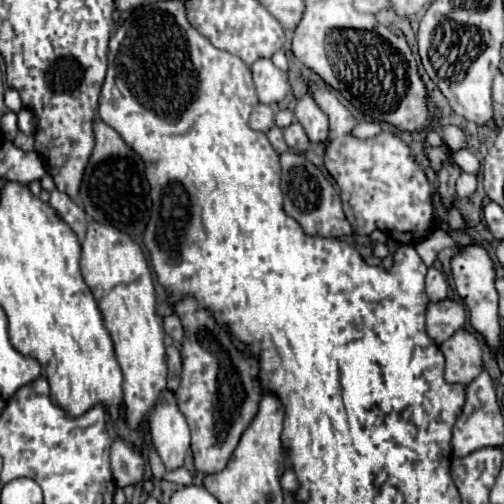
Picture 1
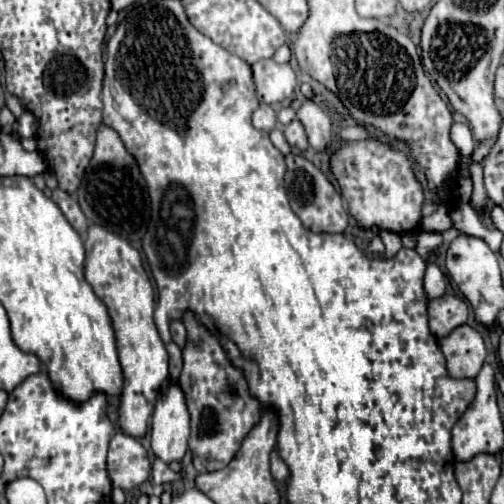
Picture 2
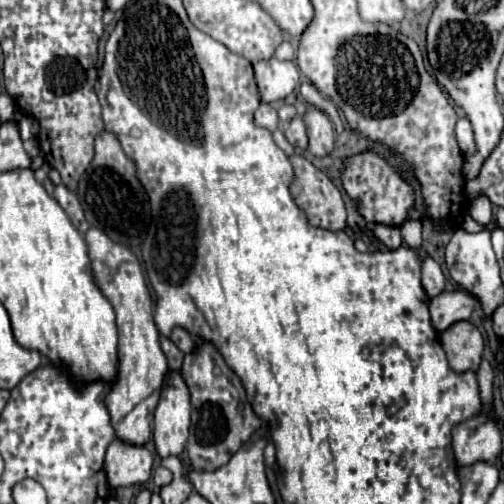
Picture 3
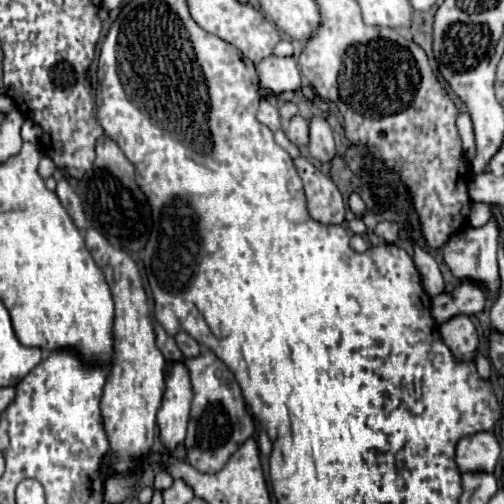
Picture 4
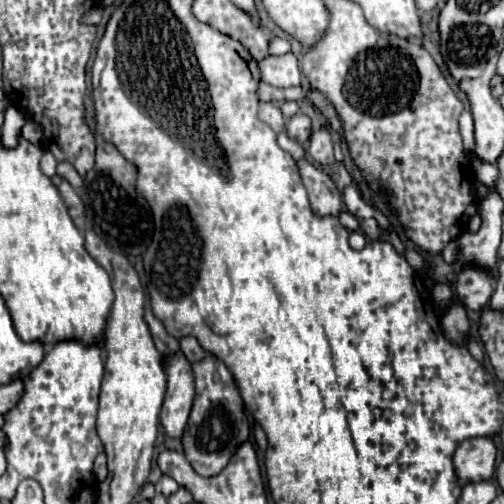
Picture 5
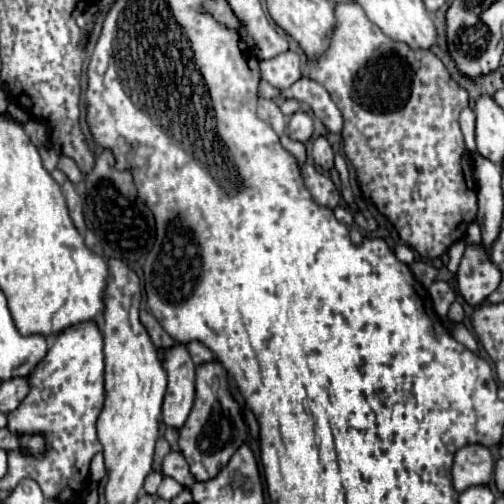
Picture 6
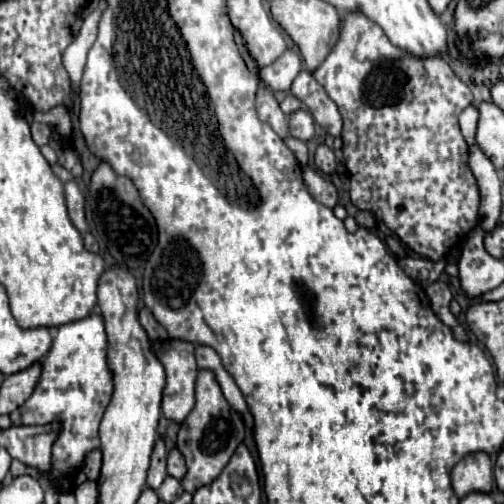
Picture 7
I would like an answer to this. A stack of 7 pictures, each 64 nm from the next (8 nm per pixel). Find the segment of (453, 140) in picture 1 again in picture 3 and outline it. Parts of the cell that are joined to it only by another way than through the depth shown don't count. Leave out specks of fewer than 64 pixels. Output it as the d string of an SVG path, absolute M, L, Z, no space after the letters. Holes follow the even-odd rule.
M466 118L458 120L458 124L456 124L456 140L458 140L458 144L460 144L462 154L464 154L466 158L468 158L468 156L472 156L472 152L476 150L476 144L474 144L472 126L468 124L468 120L466 120Z

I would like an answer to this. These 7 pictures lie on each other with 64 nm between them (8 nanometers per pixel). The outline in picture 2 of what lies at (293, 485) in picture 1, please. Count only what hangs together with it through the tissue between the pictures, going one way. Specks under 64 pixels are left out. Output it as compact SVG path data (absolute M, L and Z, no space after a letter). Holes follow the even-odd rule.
M276 450L270 456L271 472L275 480L284 483L290 476L290 471Z

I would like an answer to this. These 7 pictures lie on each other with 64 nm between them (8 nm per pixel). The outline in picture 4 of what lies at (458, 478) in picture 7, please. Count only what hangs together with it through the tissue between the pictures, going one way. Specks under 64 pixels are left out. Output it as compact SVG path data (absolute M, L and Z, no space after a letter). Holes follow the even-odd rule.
M490 430L462 436L456 446L456 464L460 472L472 472L472 468L488 468L488 472L494 472L498 456L500 444Z

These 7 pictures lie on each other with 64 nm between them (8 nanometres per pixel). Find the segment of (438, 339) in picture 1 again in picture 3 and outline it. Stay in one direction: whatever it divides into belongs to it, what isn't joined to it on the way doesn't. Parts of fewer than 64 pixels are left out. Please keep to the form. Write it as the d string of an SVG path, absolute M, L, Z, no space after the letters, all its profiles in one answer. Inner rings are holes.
M442 292L430 300L432 326L438 332L448 330L460 320L468 320L478 302L468 292Z

